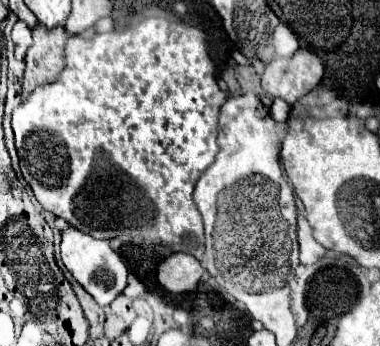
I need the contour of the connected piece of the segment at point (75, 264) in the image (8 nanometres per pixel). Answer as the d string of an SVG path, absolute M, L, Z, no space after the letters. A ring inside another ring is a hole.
M69 227L63 231L61 241L61 259L65 267L71 271L71 275L83 285L83 289L103 307L109 305L119 293L123 293L127 285L127 267L123 259L109 247L109 241L95 239L91 235L85 235L77 231L75 227Z

